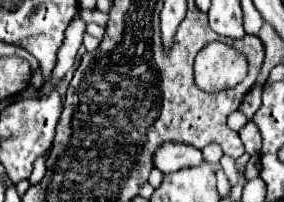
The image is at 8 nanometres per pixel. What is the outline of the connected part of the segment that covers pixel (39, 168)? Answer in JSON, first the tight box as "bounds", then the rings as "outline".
{"bounds":[29,155,45,185],"outline":[[[45,155],[35,161],[33,173],[31,173],[31,177],[29,177],[29,183],[31,183],[31,185],[37,185],[37,183],[43,179],[43,175],[45,175]]]}

